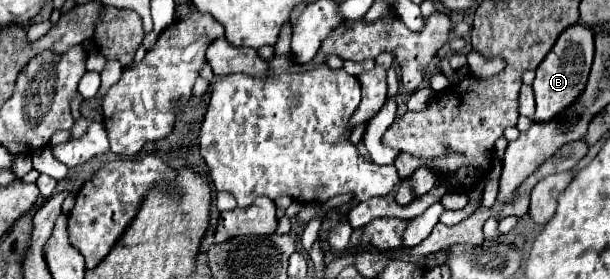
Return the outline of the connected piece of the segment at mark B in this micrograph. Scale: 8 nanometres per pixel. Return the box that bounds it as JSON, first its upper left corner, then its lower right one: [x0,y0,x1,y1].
[533,23,593,121]

